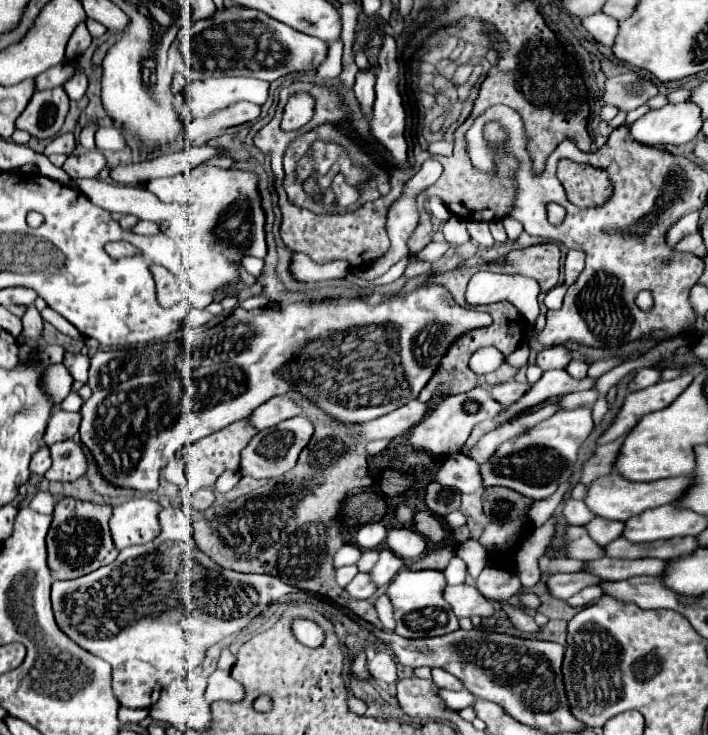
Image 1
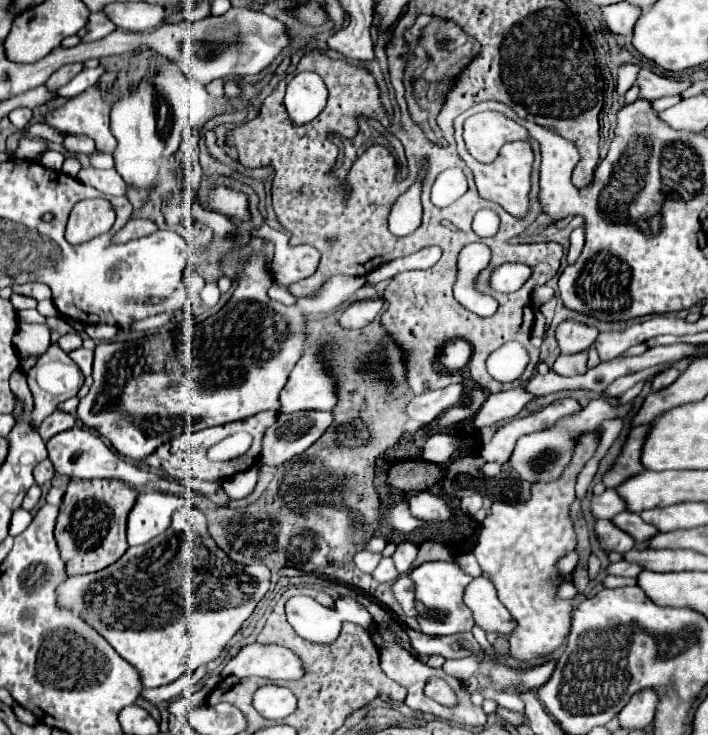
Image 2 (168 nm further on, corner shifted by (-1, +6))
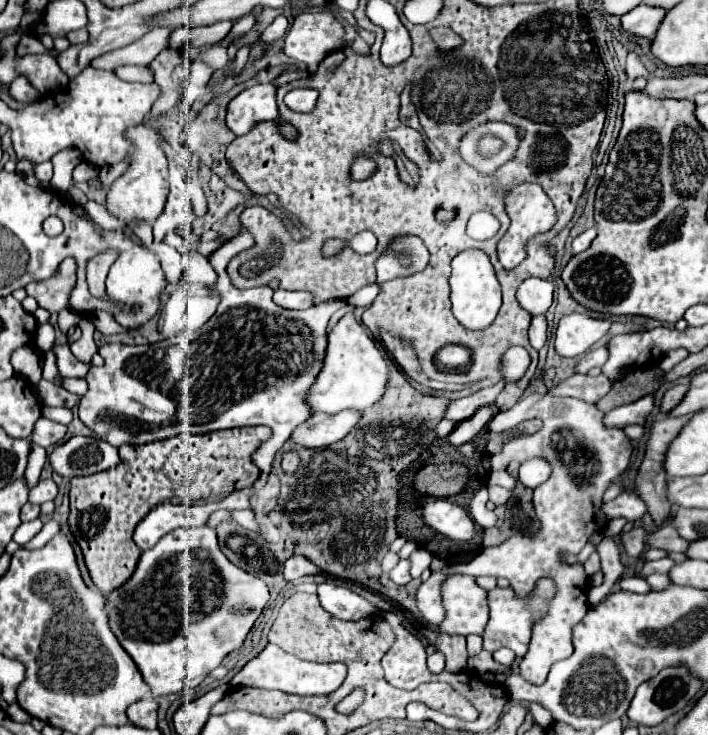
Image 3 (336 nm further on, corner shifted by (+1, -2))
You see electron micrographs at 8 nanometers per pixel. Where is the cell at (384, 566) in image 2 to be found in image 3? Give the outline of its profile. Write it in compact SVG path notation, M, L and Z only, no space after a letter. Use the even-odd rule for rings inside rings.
M402 559L402 561L398 563L398 567L390 573L390 577L392 577L392 581L396 581L398 585L408 583L408 581L410 581L410 563L408 563L408 559Z

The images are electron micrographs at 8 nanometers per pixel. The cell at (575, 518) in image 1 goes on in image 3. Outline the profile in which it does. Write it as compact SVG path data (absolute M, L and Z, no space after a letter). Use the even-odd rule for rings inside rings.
M620 493L614 501L610 503L604 503L602 511L610 517L610 519L616 519L616 517L626 517L628 521L638 521L644 513L646 513L646 503L636 495L636 493Z

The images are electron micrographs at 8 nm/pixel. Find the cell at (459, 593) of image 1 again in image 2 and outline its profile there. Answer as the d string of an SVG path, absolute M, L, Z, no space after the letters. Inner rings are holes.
M478 577L466 587L464 603L470 607L476 625L480 625L484 631L500 635L510 635L514 631L514 619L500 603L494 585L486 577Z

